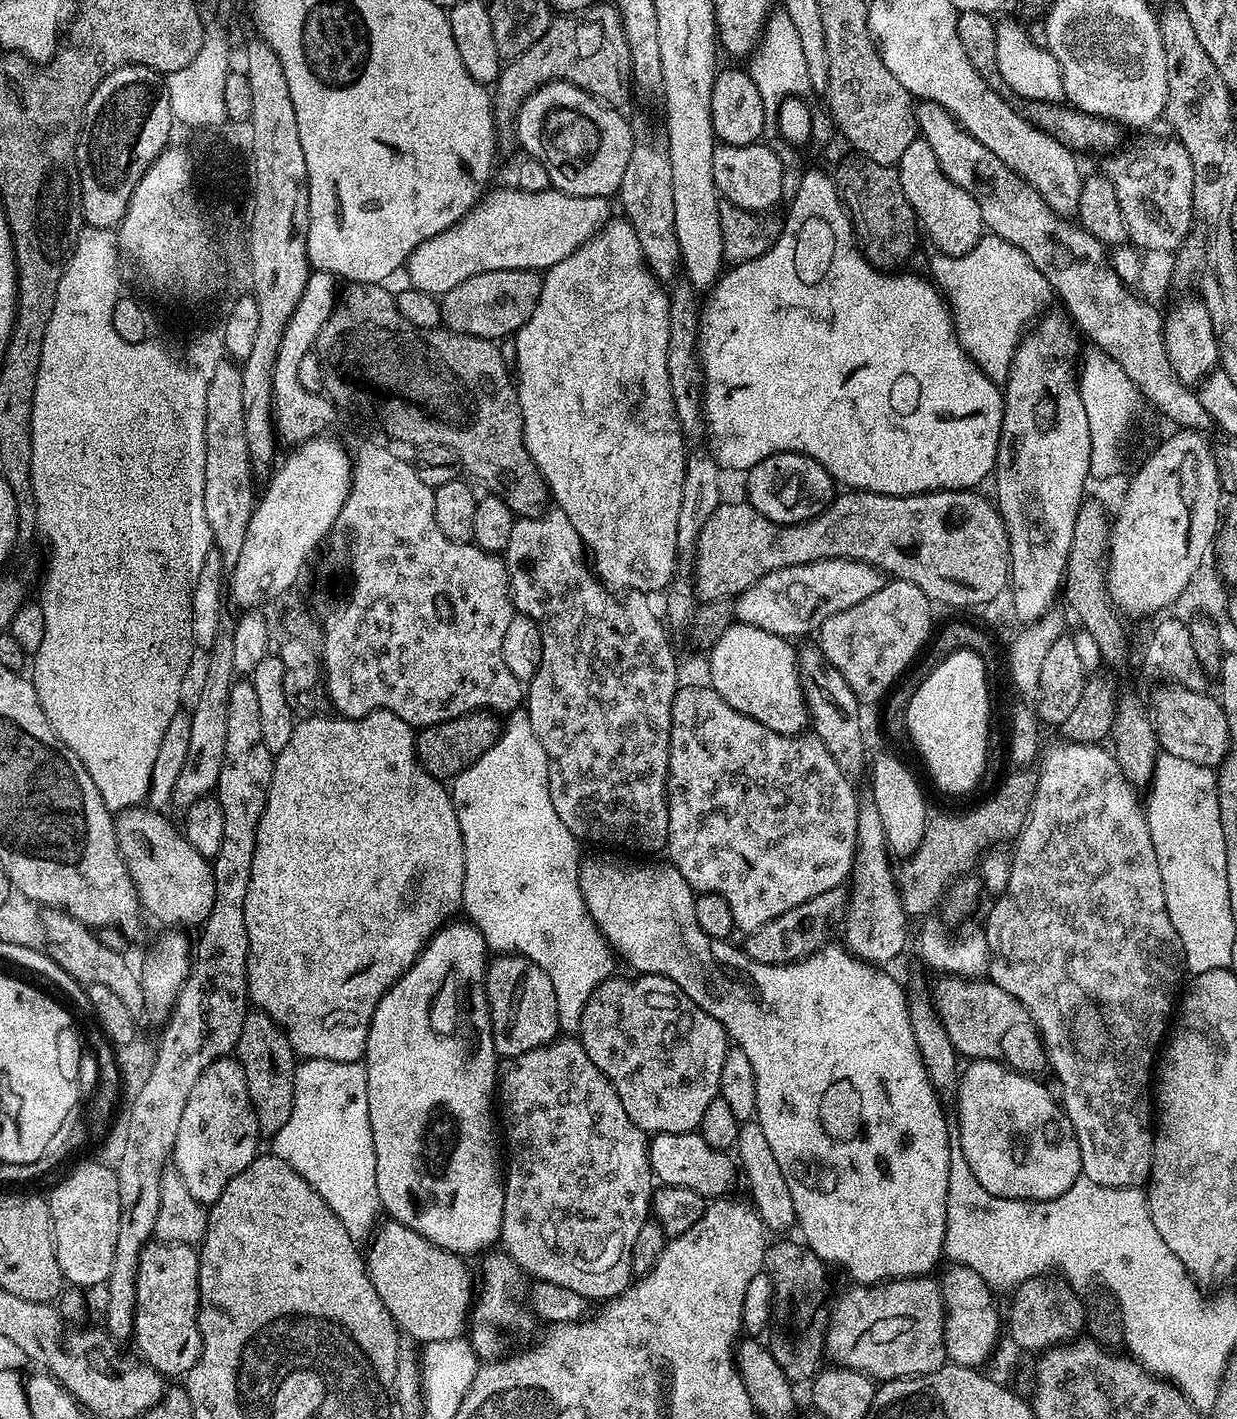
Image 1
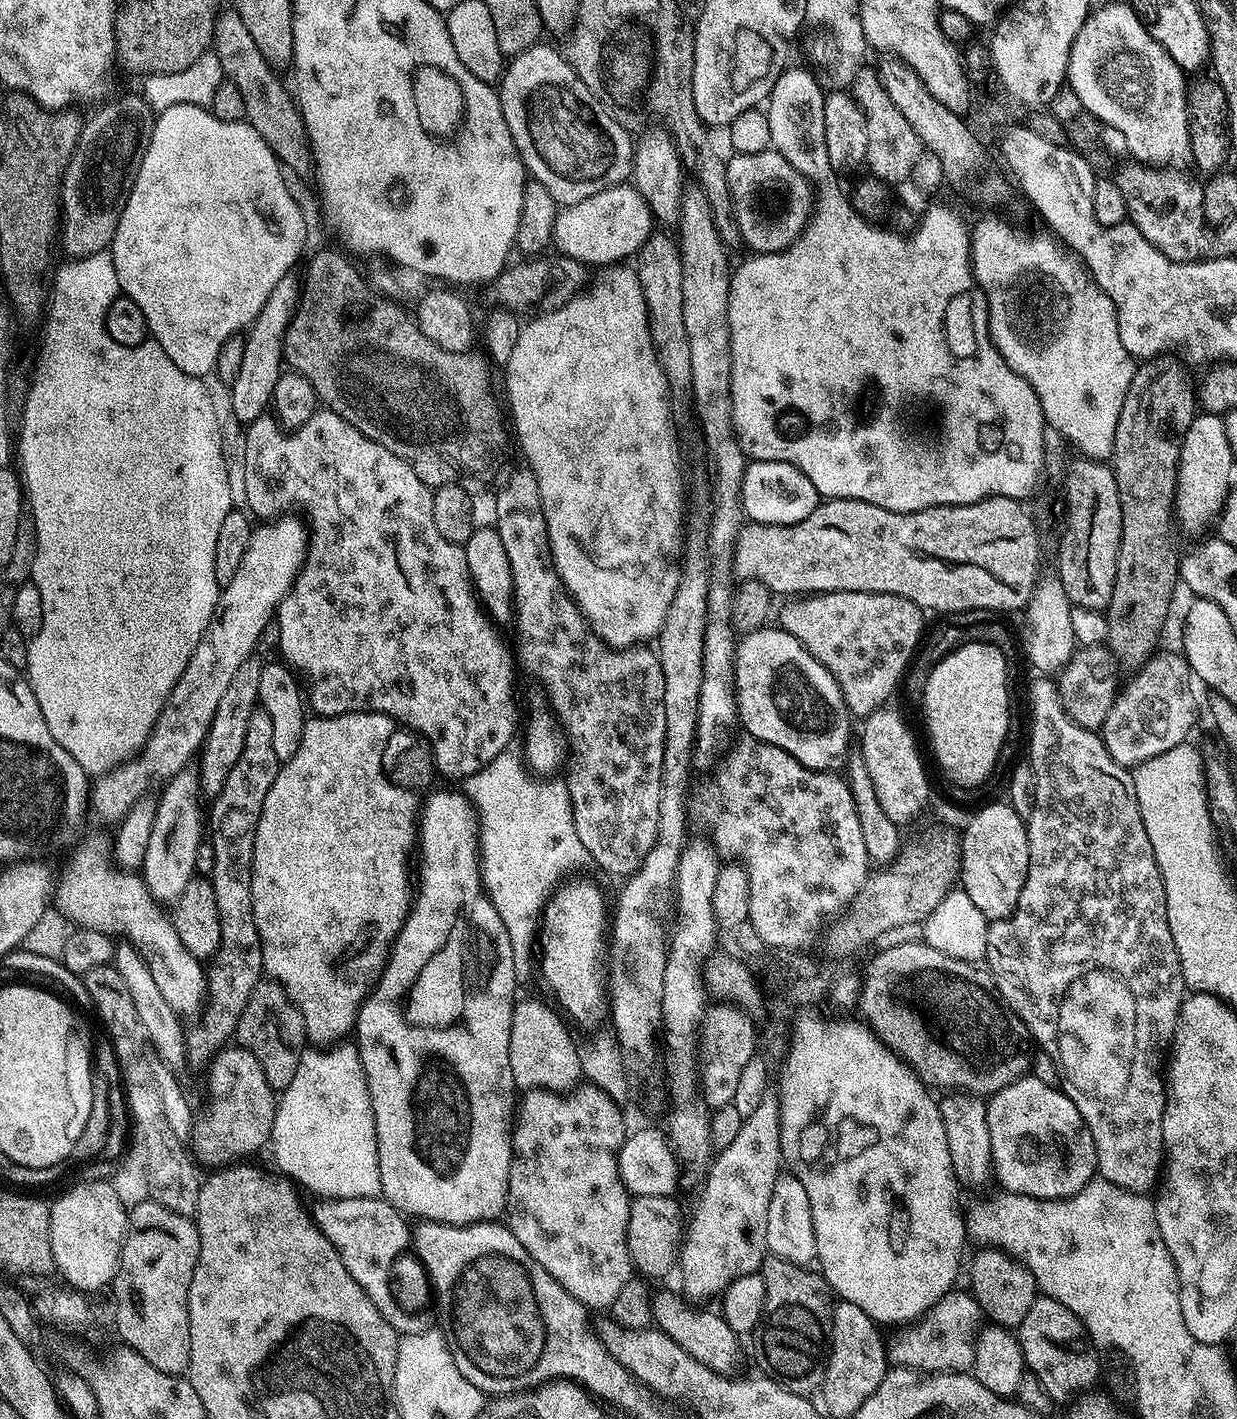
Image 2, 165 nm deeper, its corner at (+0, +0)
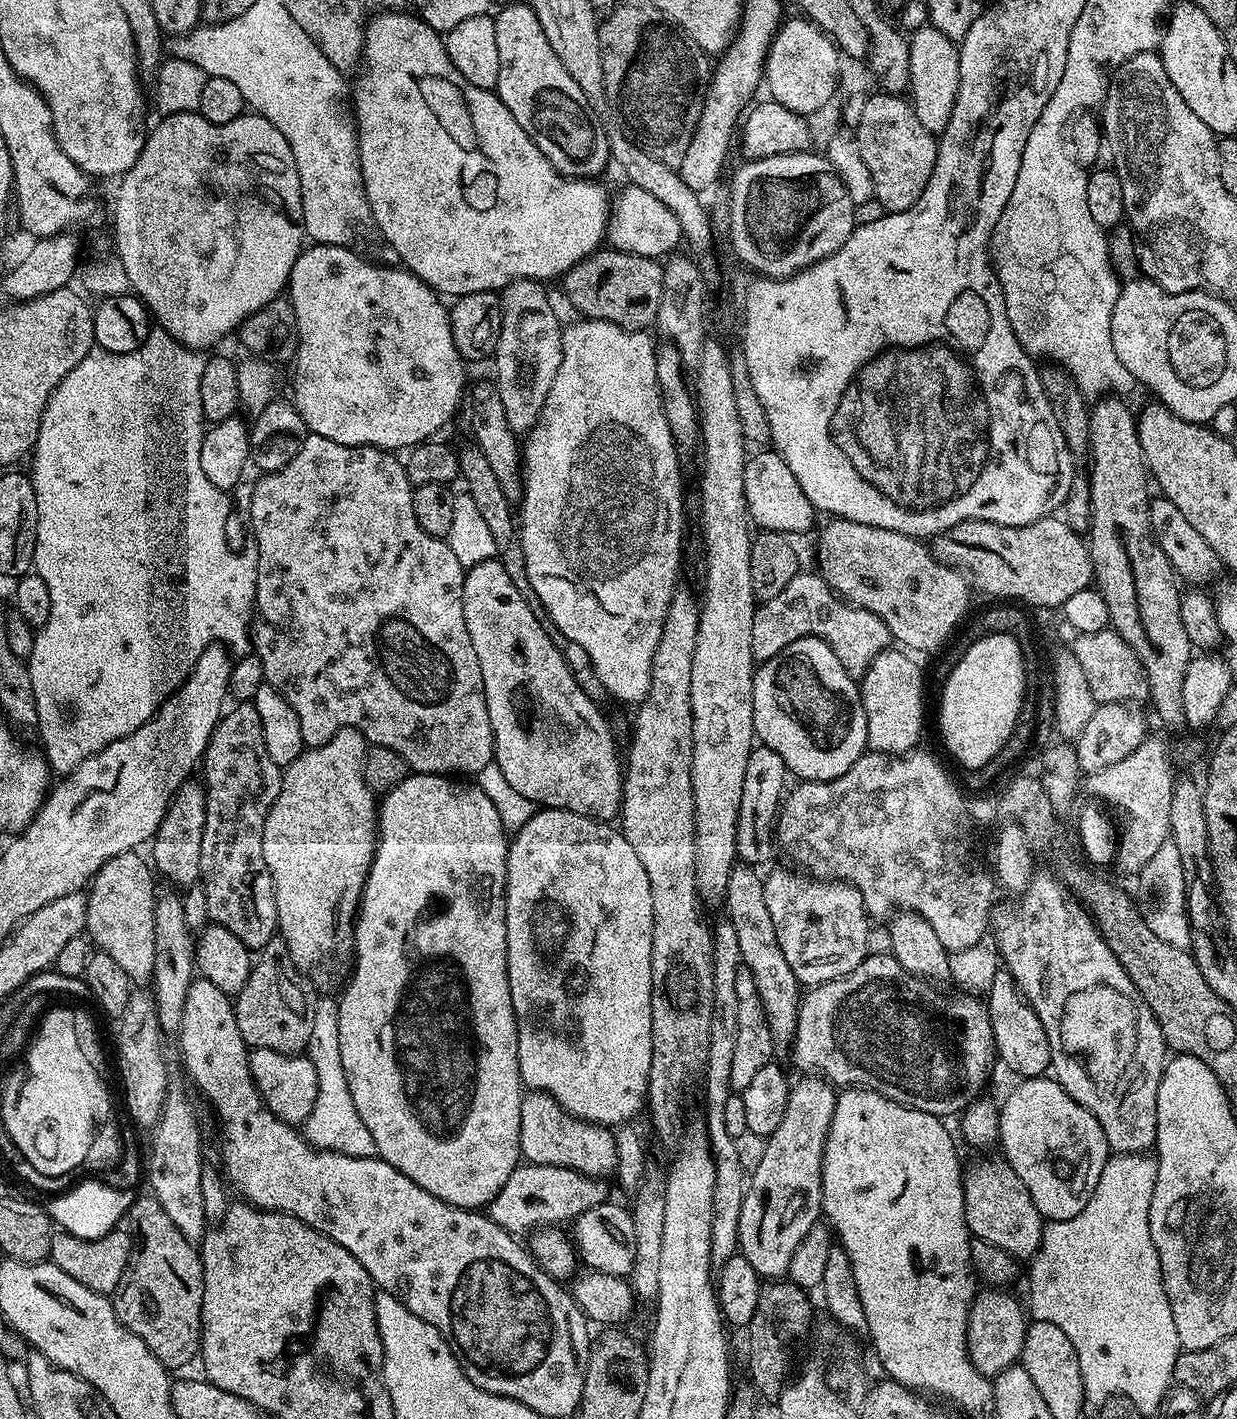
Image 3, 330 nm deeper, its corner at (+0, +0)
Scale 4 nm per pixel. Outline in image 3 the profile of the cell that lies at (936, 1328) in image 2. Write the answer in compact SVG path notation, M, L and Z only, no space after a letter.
M984 1286L972 1299L972 1309L968 1315L968 1356L972 1365L983 1376L995 1378L999 1372L1019 1361L1022 1346L1026 1342L1026 1330L1030 1320L1026 1308L1000 1286Z

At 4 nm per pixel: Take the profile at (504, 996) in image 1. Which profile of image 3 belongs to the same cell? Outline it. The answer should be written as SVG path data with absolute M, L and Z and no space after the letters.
M525 1091L520 1097L520 1154L527 1163L562 1166L584 1176L608 1178L616 1171L616 1137L603 1124L577 1120L553 1096Z

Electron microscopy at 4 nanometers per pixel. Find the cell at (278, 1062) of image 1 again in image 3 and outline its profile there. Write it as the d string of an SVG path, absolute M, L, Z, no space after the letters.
M273 938L255 957L246 986L234 996L238 1031L249 1049L278 1050L287 1056L295 1056L307 1049L316 1013L314 996L308 993L307 987L300 969L292 963L286 942Z

